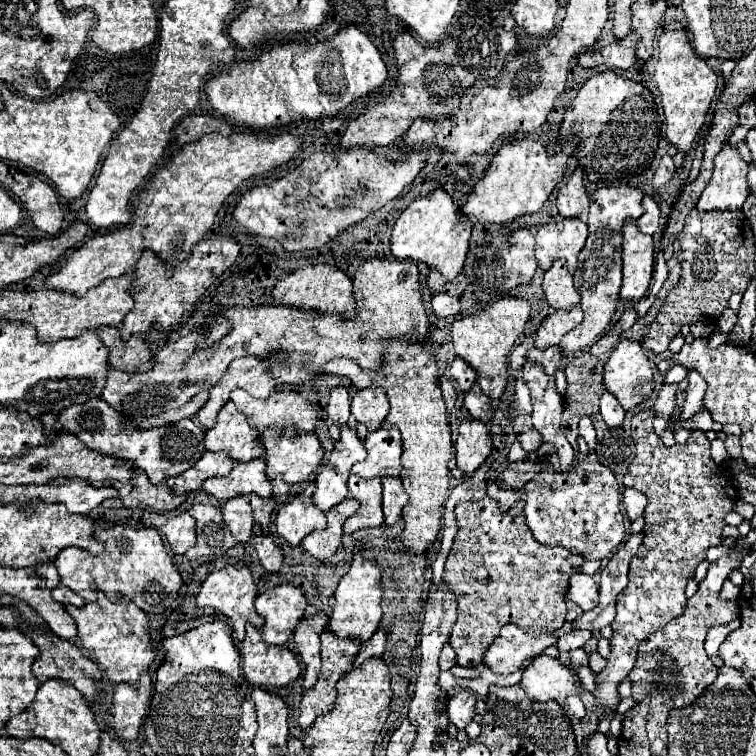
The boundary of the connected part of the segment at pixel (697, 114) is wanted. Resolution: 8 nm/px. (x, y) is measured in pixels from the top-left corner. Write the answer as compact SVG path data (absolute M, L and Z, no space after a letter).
M669 30L663 32L659 38L659 60L655 66L655 82L661 92L665 124L667 124L667 138L669 142L681 150L689 152L693 146L701 126L705 124L705 116L711 108L715 90L717 90L717 76L707 66L705 58L699 58L689 44L689 38L683 30Z

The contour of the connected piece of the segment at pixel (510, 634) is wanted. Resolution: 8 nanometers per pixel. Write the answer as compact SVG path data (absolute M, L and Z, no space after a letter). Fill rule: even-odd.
M505 624L499 636L483 654L483 664L493 674L513 674L521 668L523 660L541 654L555 642L555 634L527 634L515 624Z

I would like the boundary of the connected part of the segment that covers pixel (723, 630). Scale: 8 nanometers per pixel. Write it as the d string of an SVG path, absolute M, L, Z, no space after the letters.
M737 619L725 625L712 627L706 637L704 648L708 652L708 656L718 655L719 646L724 642L725 638L734 630L739 628L740 621Z

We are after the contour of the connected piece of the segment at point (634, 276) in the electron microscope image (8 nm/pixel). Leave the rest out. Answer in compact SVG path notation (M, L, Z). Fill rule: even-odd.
M637 222L623 226L623 284L619 296L623 300L643 298L653 272L653 236L641 234Z

